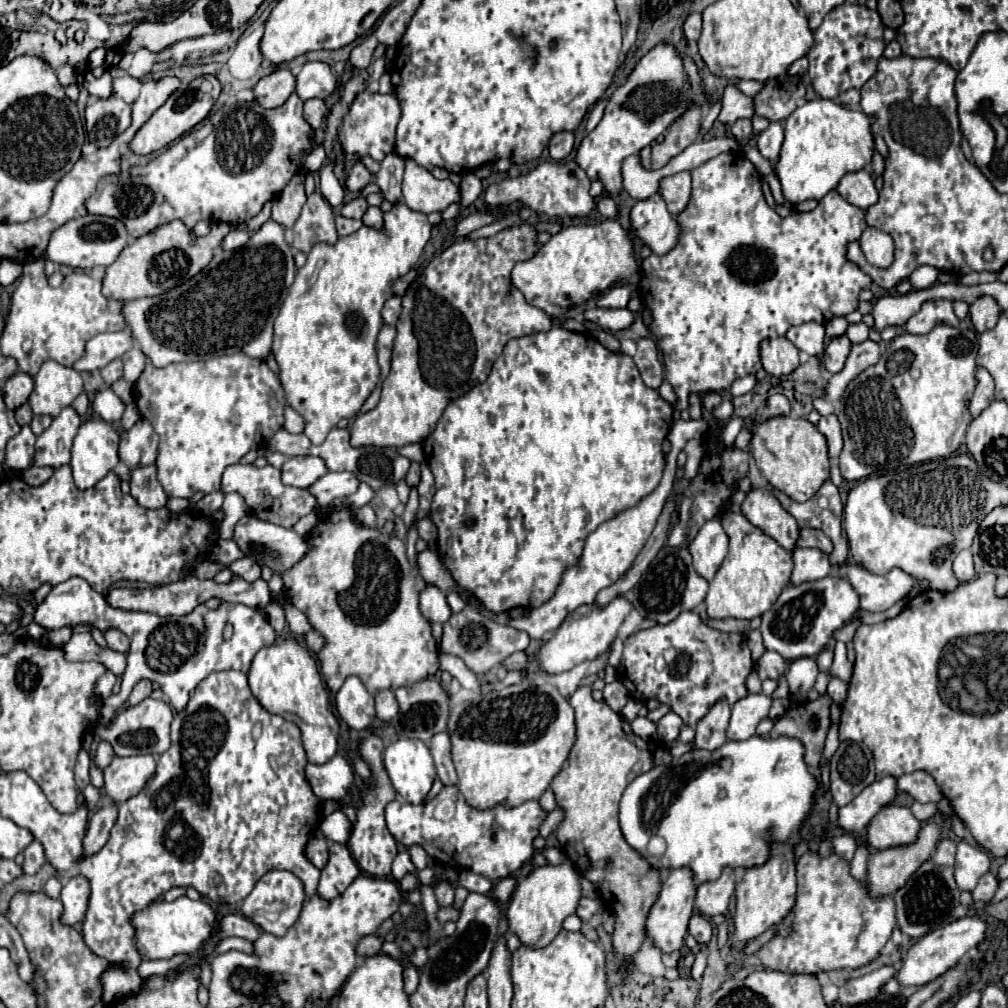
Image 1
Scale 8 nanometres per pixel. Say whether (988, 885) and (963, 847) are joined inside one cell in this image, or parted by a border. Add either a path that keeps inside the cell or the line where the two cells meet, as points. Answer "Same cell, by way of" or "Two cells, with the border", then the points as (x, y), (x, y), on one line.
Two cells, with the border (972, 893), (972, 890), (976, 888), (979, 879), (982, 876), (984, 876), (984, 874), (987, 874), (989, 871), (993, 870)

